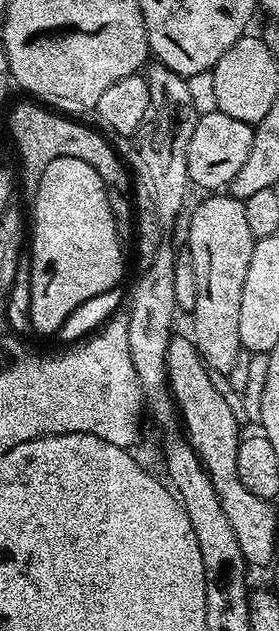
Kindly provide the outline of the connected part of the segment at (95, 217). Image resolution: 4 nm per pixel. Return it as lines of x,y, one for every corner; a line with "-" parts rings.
77,159
75,161
54,162
51,169
45,170
45,175
41,175
41,183
37,187
37,191
33,194
33,201
35,201
35,230
31,233
31,242
29,248
31,250
31,294
29,295
29,315
31,316
32,330
37,334
51,333
51,335
58,334
62,324
65,323
69,315
85,303
87,299
101,295
102,292
108,292
115,286
120,284
123,277
123,249
117,231
115,230
115,220
109,211
109,199
107,194
109,188
102,181
101,176
97,175
97,171
93,169
84,160

